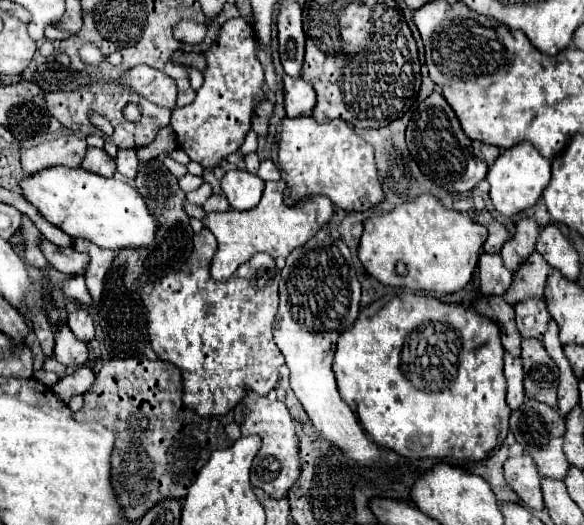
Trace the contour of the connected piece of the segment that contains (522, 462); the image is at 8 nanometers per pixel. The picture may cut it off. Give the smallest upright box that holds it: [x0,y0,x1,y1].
[504,455,544,509]

